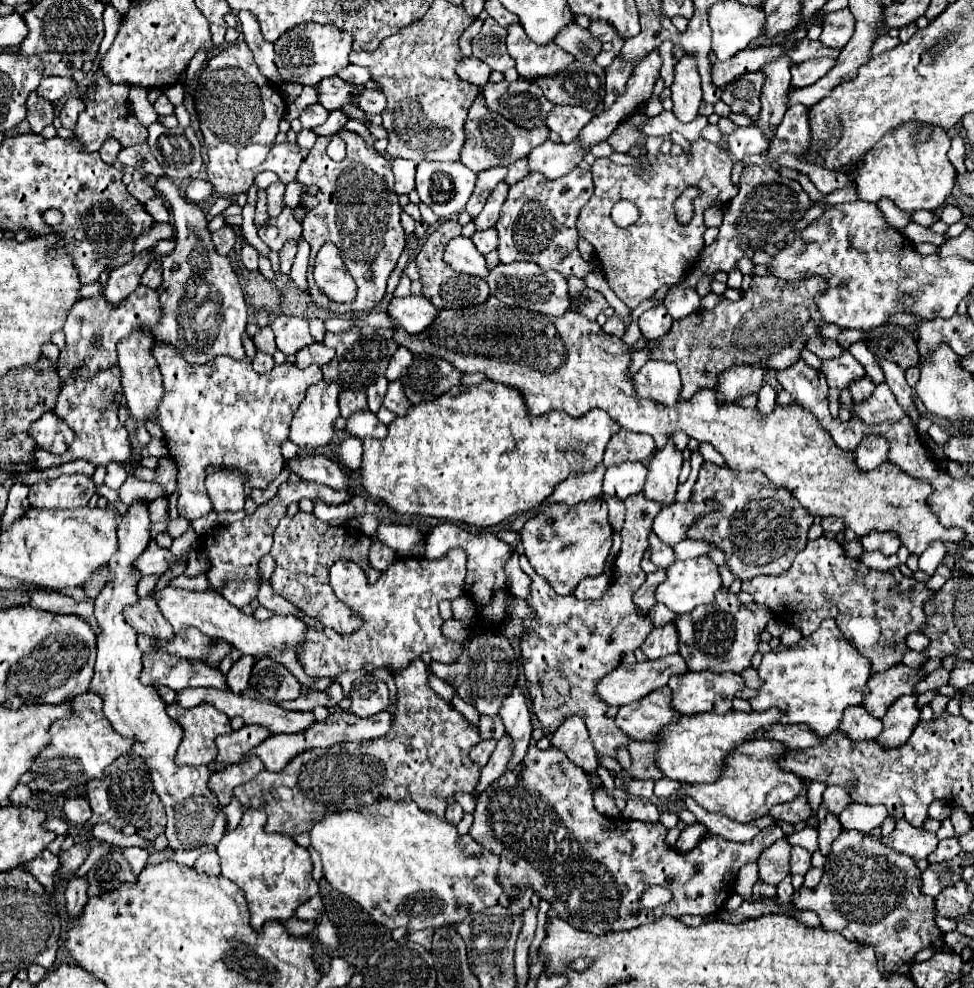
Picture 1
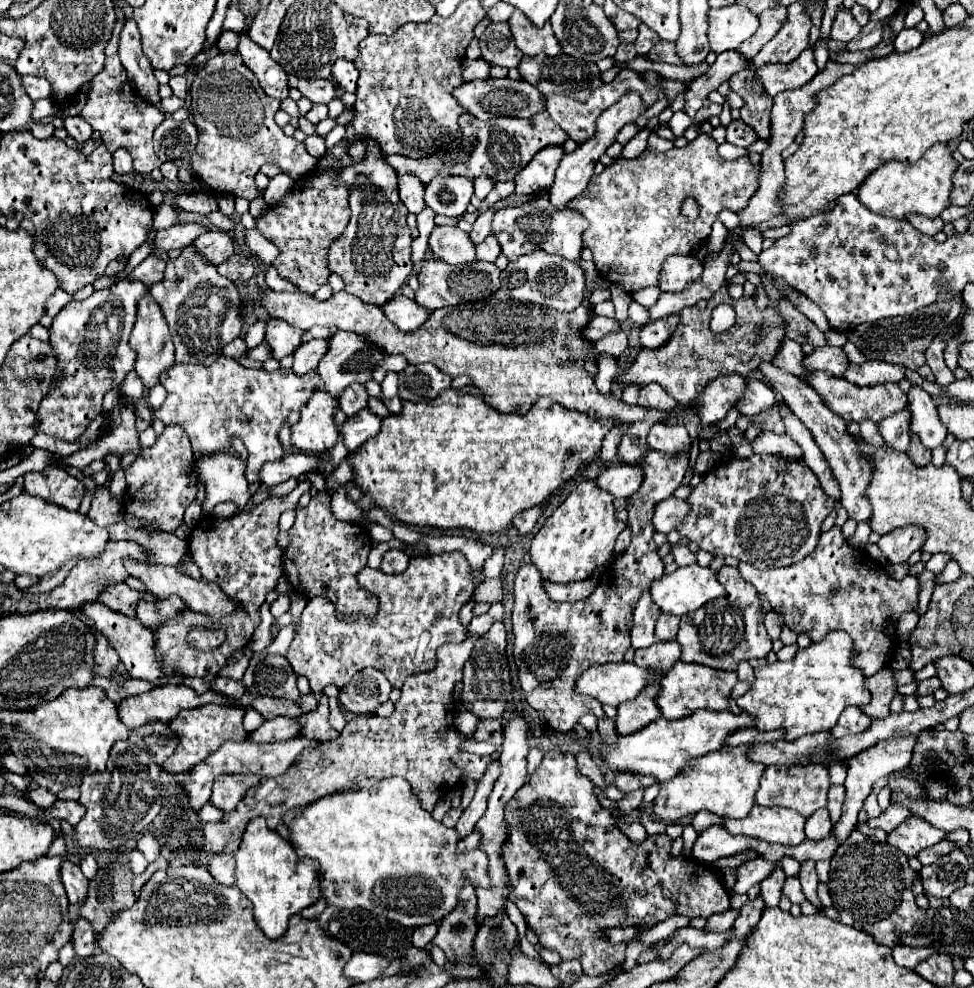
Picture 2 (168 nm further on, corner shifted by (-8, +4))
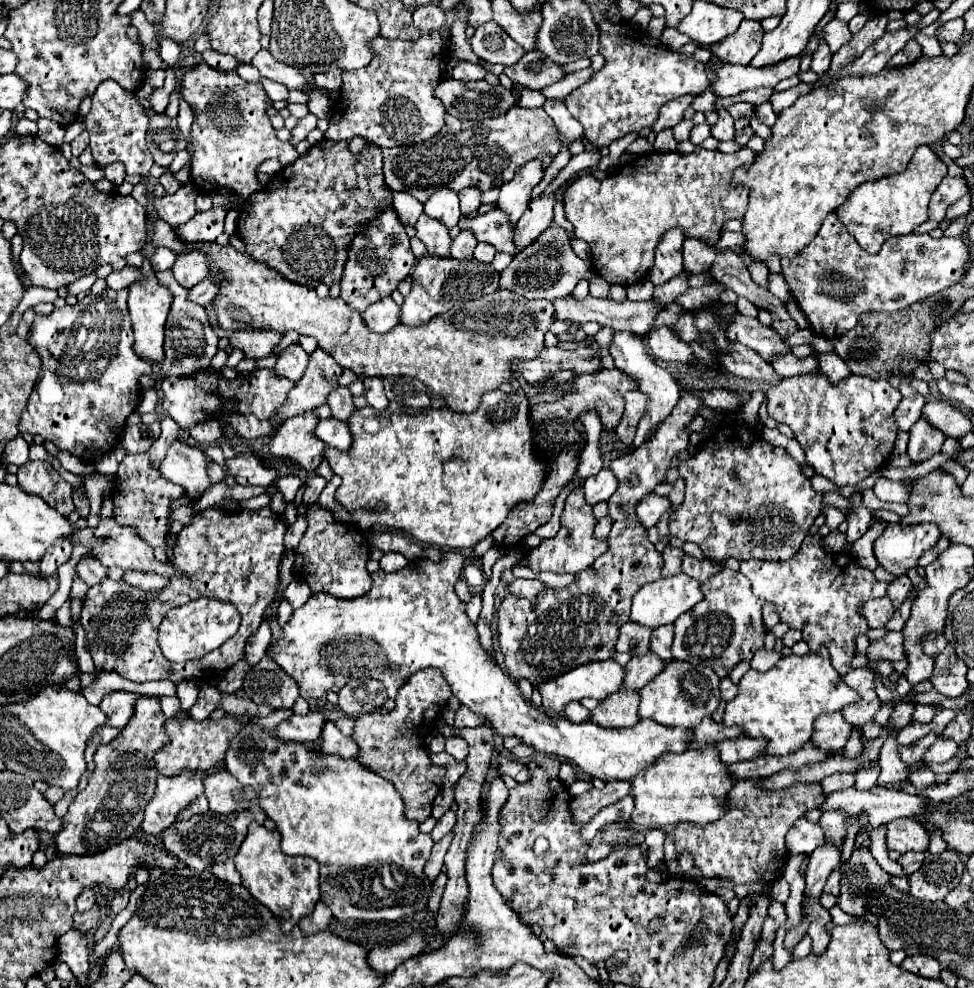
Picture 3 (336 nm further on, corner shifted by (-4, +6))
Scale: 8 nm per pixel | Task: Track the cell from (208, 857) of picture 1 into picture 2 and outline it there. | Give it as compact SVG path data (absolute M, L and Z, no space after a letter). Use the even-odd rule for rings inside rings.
M214 854L214 856L210 856L208 870L218 882L222 882L226 886L234 884L234 858L230 854Z

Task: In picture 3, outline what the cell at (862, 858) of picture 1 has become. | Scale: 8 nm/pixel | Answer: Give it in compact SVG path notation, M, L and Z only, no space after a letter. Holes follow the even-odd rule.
M866 848L854 850L852 858L846 864L840 864L840 870L844 876L842 876L838 906L846 914L864 916L868 894L890 882L890 874L886 874L878 866L878 862L872 858L872 854Z

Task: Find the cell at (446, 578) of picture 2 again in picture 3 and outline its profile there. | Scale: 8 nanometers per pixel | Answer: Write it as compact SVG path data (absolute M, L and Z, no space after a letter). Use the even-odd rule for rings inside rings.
M448 550L444 552L444 560L438 564L430 560L412 560L406 568L394 574L382 570L374 572L370 592L366 592L366 596L360 596L356 600L343 600L326 592L312 594L304 606L292 612L290 620L282 628L282 638L276 642L276 646L274 642L268 646L268 654L278 666L282 666L282 670L292 680L296 680L300 688L300 696L306 700L318 700L324 698L326 692L338 692L352 676L370 676L374 680L380 680L388 696L396 698L398 688L414 672L422 668L438 668L446 678L446 682L450 684L452 694L460 700L460 704L484 716L486 722L496 730L496 734L504 738L516 736L522 744L534 746L536 752L572 762L584 774L596 776L604 782L630 780L638 770L652 766L656 756L664 752L688 750L686 744L692 738L692 730L688 728L666 728L662 724L656 724L654 720L640 720L640 724L632 728L606 730L594 726L590 720L576 724L566 718L550 716L542 708L528 704L522 698L516 682L502 672L502 668L492 660L492 656L478 642L476 626L470 624L464 612L466 610L464 602L454 592L454 584L462 572L462 566L464 566L462 554Z

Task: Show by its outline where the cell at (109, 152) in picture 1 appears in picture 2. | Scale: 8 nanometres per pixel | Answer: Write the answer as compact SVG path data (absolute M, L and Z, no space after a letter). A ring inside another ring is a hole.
M116 150L112 156L114 156L114 170L116 170L116 174L130 174L130 172L134 172L132 158L130 158L128 150Z

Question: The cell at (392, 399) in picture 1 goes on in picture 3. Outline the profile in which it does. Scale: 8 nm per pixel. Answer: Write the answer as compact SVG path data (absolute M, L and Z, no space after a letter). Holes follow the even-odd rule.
M374 376L374 378L364 378L364 386L366 386L364 398L366 398L368 404L370 404L372 408L376 408L378 412L382 412L382 410L388 406L388 398L386 398L386 394L384 394L384 384L382 384L382 382L384 382L384 380L378 378L378 376Z

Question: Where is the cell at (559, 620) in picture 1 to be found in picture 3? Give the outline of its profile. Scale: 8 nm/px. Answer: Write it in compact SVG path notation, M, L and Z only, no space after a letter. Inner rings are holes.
M684 396L670 414L670 420L656 430L650 442L608 464L618 478L618 490L608 500L608 516L612 518L608 550L594 560L586 572L578 572L570 586L560 590L546 588L546 592L534 600L512 594L502 600L496 630L500 652L504 654L504 664L512 678L528 678L534 686L538 686L540 682L560 676L580 664L608 660L614 654L618 630L630 616L632 596L644 584L658 580L660 568L664 566L662 554L648 540L646 528L642 528L636 520L636 504L650 494L656 484L664 482L672 458L676 458L680 450L686 450L686 426L696 416L700 406L700 398Z

